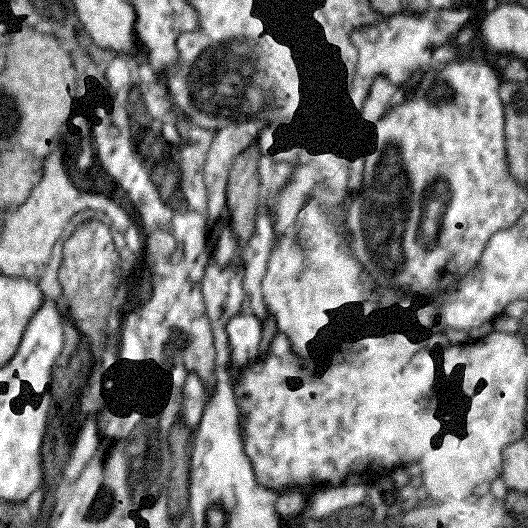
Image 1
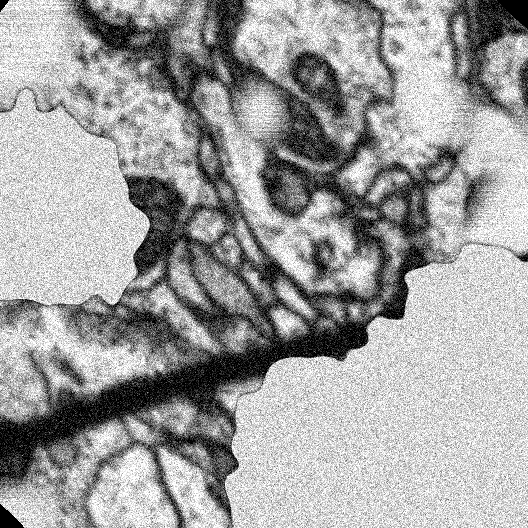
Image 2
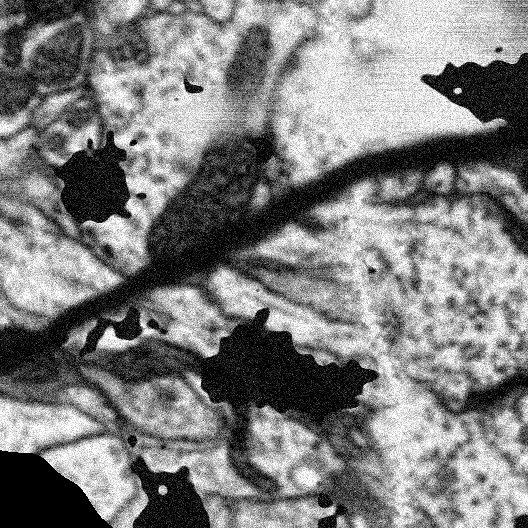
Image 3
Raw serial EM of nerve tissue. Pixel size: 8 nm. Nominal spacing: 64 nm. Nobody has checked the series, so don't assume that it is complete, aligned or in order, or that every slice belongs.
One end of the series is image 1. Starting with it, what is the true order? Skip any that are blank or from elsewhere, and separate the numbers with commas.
1, 2, 3

